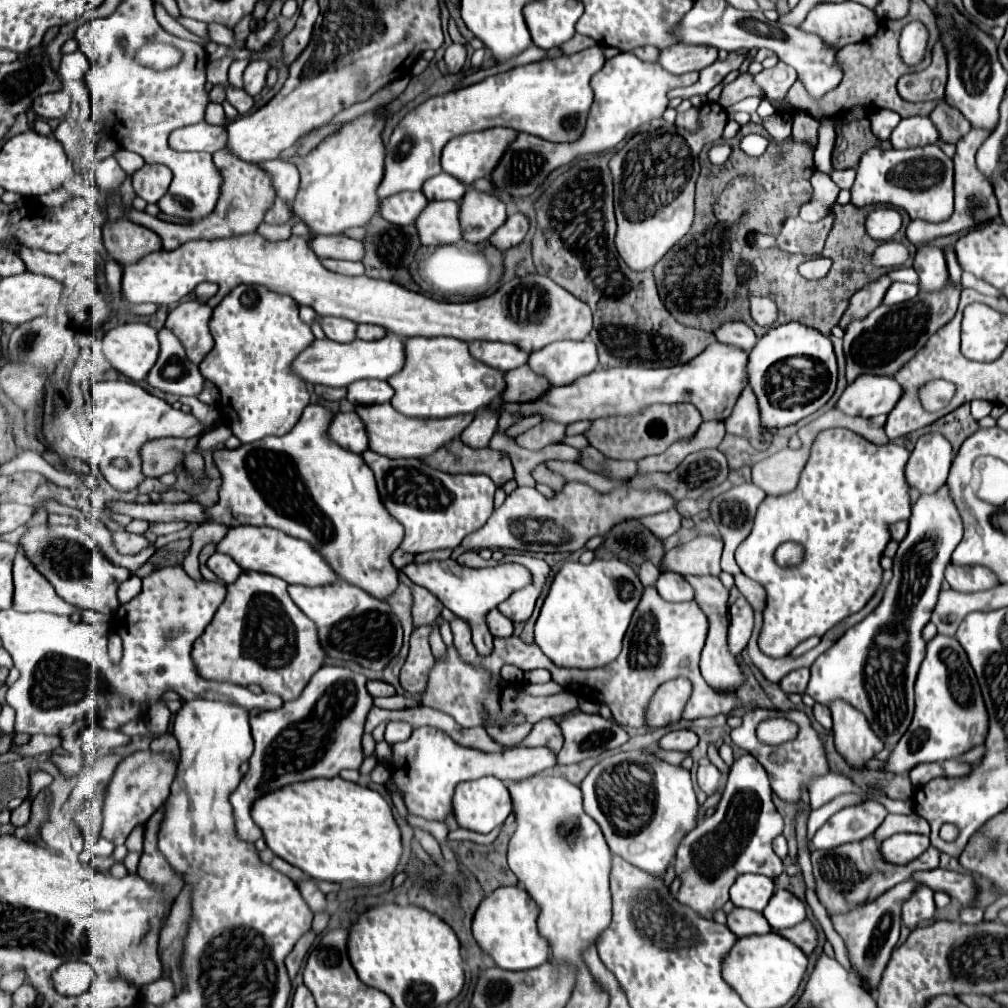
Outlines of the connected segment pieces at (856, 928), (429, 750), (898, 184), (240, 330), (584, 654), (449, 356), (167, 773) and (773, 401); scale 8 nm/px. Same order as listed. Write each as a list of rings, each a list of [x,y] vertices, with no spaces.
[[[906,880],[906,882],[886,890],[884,894],[880,894],[872,902],[856,906],[854,910],[850,910],[846,914],[832,914],[830,916],[834,930],[842,936],[842,940],[846,944],[852,968],[858,972],[858,978],[864,980],[864,990],[870,994],[876,992],[882,972],[886,970],[892,950],[900,938],[900,908],[902,908],[902,902],[910,896],[910,890],[914,886],[918,886],[918,882]]]
[[[422,726],[412,732],[406,742],[398,742],[392,746],[394,760],[390,764],[396,786],[404,794],[406,808],[412,814],[418,814],[426,820],[446,818],[446,810],[452,810],[452,796],[458,782],[474,780],[482,776],[494,776],[502,782],[524,780],[534,774],[540,774],[558,764],[556,752],[550,748],[508,748],[500,754],[486,754],[472,748],[462,748],[454,740],[446,738],[440,730]]]
[[[938,144],[908,150],[870,148],[856,168],[852,204],[890,204],[906,210],[912,220],[944,222],[954,212],[954,162]]]
[[[240,284],[236,286],[216,308],[210,320],[210,332],[214,336],[212,352],[200,362],[202,376],[220,390],[220,414],[232,434],[240,442],[256,442],[266,436],[284,436],[300,420],[302,410],[310,404],[310,392],[306,382],[292,372],[292,362],[312,342],[312,330],[300,320],[298,304],[284,294],[276,294],[266,286]]]
[[[594,558],[590,564],[564,562],[536,620],[536,644],[558,666],[594,668],[612,662],[642,598],[638,574],[622,560]]]
[[[408,338],[406,340],[406,366],[402,374],[388,378],[388,384],[394,388],[392,406],[414,418],[448,418],[456,414],[474,414],[478,408],[484,408],[498,400],[504,390],[504,372],[476,360],[468,344],[456,338]]]
[[[150,750],[146,752],[134,752],[132,756],[124,758],[116,770],[112,780],[108,782],[104,790],[104,806],[102,806],[102,838],[118,844],[124,844],[128,834],[136,824],[144,824],[154,810],[158,810],[166,798],[170,796],[170,784],[174,778],[176,762],[166,754],[154,754]]]
[[[800,322],[772,328],[758,340],[748,358],[750,386],[770,428],[790,426],[820,410],[836,390],[836,356],[830,338]]]

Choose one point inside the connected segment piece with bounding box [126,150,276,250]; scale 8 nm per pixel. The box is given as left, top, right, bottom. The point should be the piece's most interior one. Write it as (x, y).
(246, 194)

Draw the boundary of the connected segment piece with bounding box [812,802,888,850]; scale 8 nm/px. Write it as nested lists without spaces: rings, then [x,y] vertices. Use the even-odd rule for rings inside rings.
[[[862,802],[858,806],[842,808],[814,834],[812,848],[832,850],[846,842],[860,842],[882,824],[886,814],[886,808],[878,802]]]

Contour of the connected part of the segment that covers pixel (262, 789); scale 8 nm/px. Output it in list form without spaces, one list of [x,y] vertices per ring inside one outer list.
[[[322,666],[296,700],[284,702],[278,710],[264,710],[254,716],[250,720],[254,738],[254,754],[248,760],[250,768],[230,794],[236,836],[244,842],[262,838],[262,830],[250,818],[252,804],[260,796],[294,782],[334,778],[344,768],[358,770],[364,760],[360,740],[370,708],[372,696],[366,690],[362,674],[340,666]]]

